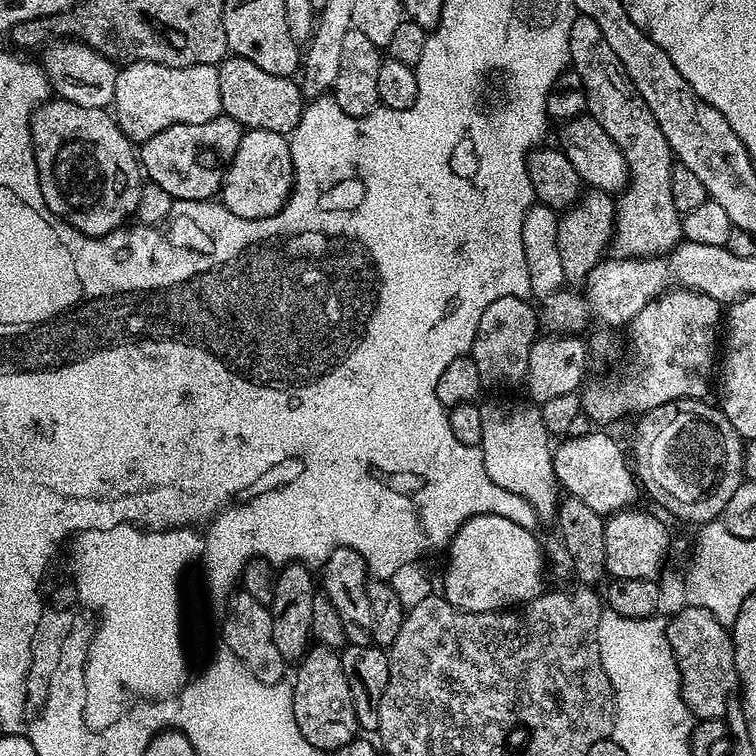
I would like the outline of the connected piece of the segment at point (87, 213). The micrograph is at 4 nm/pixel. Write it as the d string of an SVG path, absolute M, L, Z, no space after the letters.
M59 98L45 100L32 116L32 153L38 166L42 198L46 198L46 206L59 220L65 220L82 234L98 237L125 227L130 218L135 217L142 187L142 169L133 141L116 125L111 111L78 106Z

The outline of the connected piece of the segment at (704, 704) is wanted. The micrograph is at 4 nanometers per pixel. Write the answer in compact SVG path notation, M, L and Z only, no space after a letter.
M689 606L682 608L668 620L670 650L674 650L680 671L680 693L696 720L722 720L729 702L740 688L731 631L716 621L709 610Z

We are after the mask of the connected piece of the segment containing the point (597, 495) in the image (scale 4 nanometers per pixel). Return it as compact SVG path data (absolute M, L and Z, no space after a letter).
M593 430L585 436L568 436L561 439L552 454L553 470L557 485L567 495L582 498L582 502L586 502L590 510L611 514L633 507L637 503L638 481L626 459L625 449L623 452L616 445L615 438L604 432L607 431Z

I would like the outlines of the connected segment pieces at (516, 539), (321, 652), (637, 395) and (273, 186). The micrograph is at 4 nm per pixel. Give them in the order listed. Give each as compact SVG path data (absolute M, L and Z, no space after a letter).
M482 514L470 518L455 532L452 541L446 546L448 569L444 572L444 599L464 612L498 612L529 604L538 598L545 591L546 585L544 560L540 557L536 534L533 529L518 526L518 522L510 522L510 518L502 518L498 514Z
M316 644L309 647L295 668L296 681L291 681L290 687L294 722L298 722L302 738L324 754L335 753L337 748L357 739L361 726L354 708L354 694L350 694L350 682L346 682L346 670L342 670L340 652Z
M673 287L651 300L645 308L633 318L627 329L628 340L632 343L632 365L628 373L620 380L592 380L583 385L579 393L583 415L596 426L608 426L619 416L630 412L643 414L652 408L675 400L699 400L707 397L708 379L712 376L712 363L718 360L718 336L716 331L722 328L722 305L714 298L701 292L691 292L688 288Z
M258 130L245 131L240 145L224 174L222 203L238 218L257 220L278 214L294 191L292 145L283 132Z

